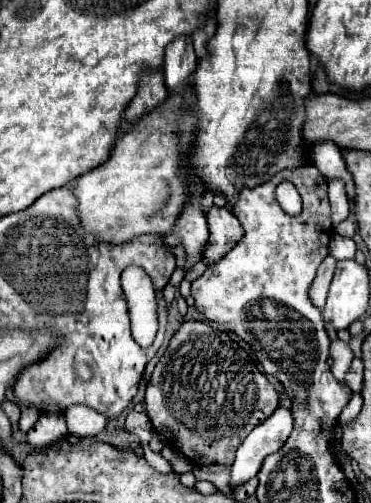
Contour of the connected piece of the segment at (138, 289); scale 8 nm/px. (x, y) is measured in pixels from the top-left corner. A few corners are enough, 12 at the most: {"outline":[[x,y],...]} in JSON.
{"outline":[[127,267],[121,283],[133,339],[147,347],[157,333],[151,279]]}

